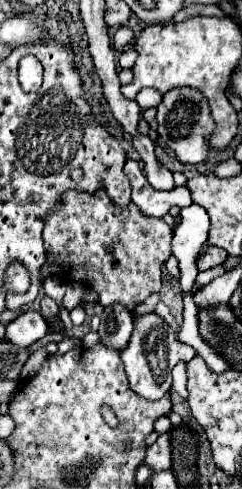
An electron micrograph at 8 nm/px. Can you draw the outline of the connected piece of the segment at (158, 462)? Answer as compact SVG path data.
M167 433L159 435L159 439L147 449L145 463L153 469L153 473L159 473L159 471L171 467L171 445L169 445Z

